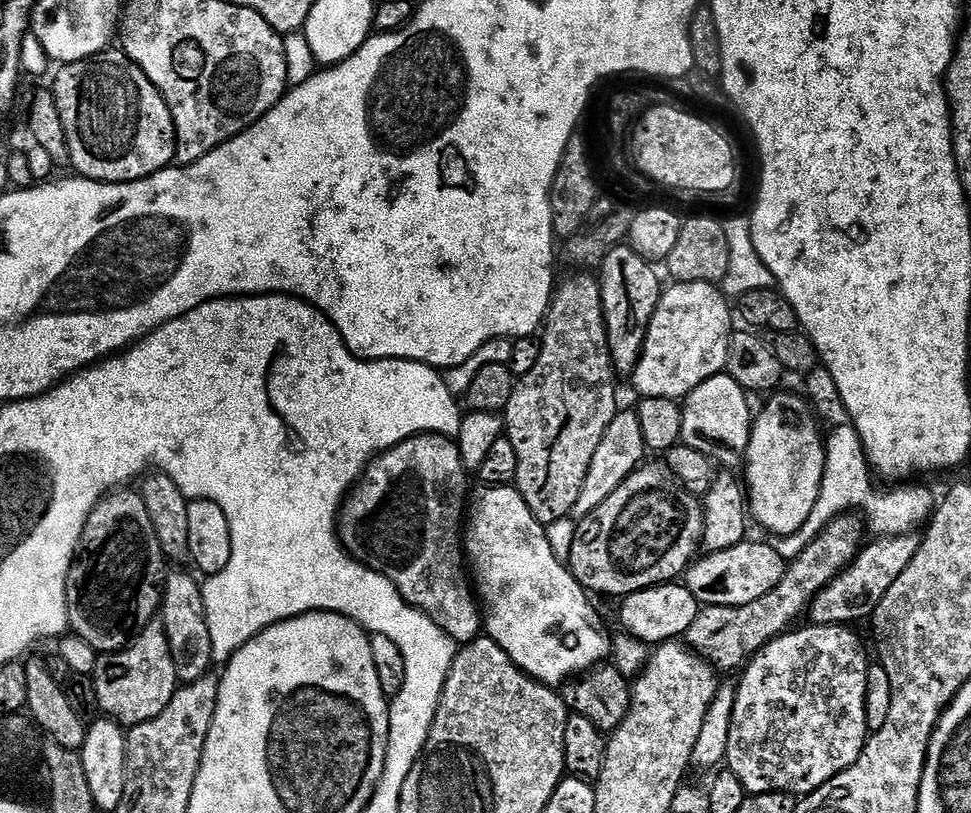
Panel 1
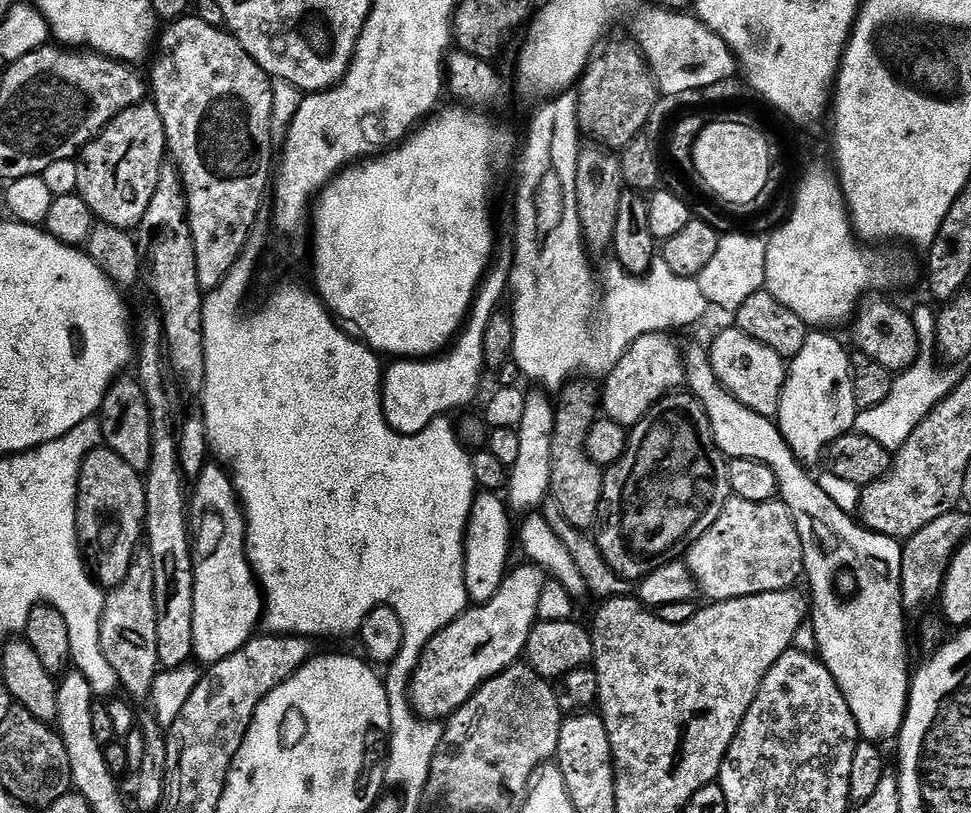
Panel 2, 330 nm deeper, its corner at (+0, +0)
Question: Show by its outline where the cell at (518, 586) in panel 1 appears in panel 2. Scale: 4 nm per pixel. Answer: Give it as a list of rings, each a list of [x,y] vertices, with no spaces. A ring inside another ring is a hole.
[[[481,491],[472,502],[468,526],[464,529],[464,581],[473,605],[485,604],[498,591],[506,575],[508,546],[514,542],[514,524],[512,528],[508,516],[509,505],[499,495]]]

